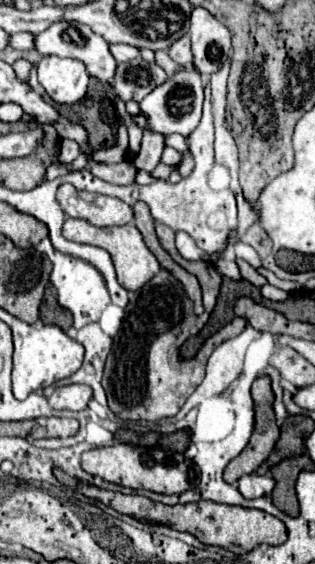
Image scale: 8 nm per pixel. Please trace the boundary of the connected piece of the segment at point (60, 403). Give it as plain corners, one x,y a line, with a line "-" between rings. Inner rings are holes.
68,384
54,390
50,396
52,408
66,408
66,410
84,410
92,398
92,388
86,384

